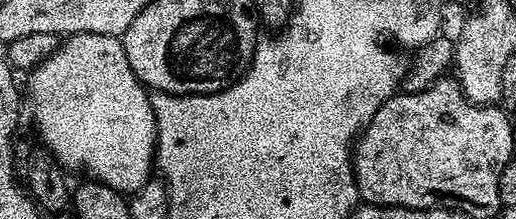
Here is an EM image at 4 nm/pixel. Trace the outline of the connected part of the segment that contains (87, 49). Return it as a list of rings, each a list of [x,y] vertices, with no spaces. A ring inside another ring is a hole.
[[[71,33],[59,44],[54,52],[48,56],[33,69],[29,70],[28,77],[30,82],[24,85],[24,89],[30,92],[30,109],[34,112],[34,125],[38,128],[38,133],[42,136],[45,152],[49,154],[54,161],[62,167],[63,170],[83,169],[86,175],[89,175],[95,181],[101,181],[102,184],[110,186],[111,189],[118,190],[123,195],[133,195],[151,180],[153,170],[156,165],[156,146],[158,144],[158,124],[154,118],[154,106],[152,104],[151,94],[145,85],[139,81],[138,77],[132,71],[128,63],[128,55],[124,55],[124,47],[121,40],[116,37],[102,37],[99,33]]]

